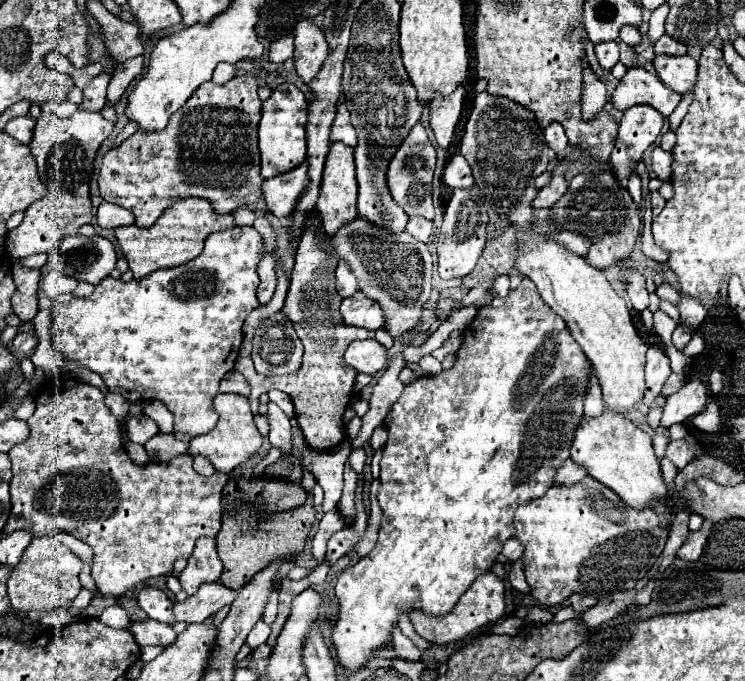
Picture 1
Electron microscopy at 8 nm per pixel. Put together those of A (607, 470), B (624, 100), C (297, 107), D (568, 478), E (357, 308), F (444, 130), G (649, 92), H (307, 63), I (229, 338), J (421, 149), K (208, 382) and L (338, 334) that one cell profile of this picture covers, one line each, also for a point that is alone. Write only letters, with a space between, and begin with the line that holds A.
A
B G
C
D
E
F
H
I K
J
L

